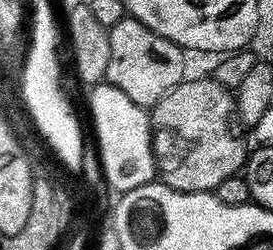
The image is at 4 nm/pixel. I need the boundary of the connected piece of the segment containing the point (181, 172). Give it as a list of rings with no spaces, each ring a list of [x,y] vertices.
[[[206,76],[206,78],[198,78],[195,82],[190,82],[191,80],[183,80],[180,85],[176,88],[172,88],[167,92],[162,99],[160,99],[157,104],[149,111],[150,125],[155,131],[158,130],[162,134],[171,134],[178,142],[160,142],[160,140],[154,142],[154,152],[157,161],[160,163],[160,178],[161,181],[165,182],[166,185],[171,186],[173,190],[182,190],[186,194],[205,194],[207,192],[214,192],[218,185],[222,184],[224,180],[228,180],[229,177],[237,175],[239,171],[243,169],[246,165],[246,159],[248,157],[248,146],[242,143],[242,138],[240,135],[234,131],[234,122],[236,126],[236,98],[233,93],[225,86],[214,81],[213,77]]]

